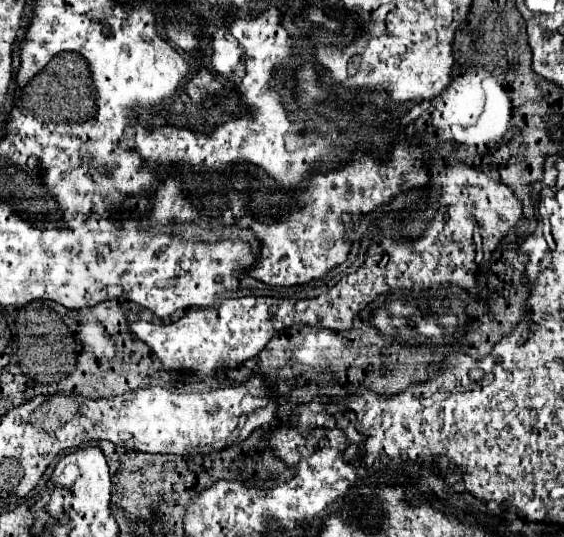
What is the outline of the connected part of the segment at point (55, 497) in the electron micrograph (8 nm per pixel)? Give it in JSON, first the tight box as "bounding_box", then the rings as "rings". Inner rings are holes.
{"bounding_box":[45,489,65,517],"rings":[[[55,489],[55,493],[51,495],[51,501],[49,505],[45,507],[45,511],[49,513],[49,517],[61,517],[63,515],[63,495],[65,495],[65,489]]]}

